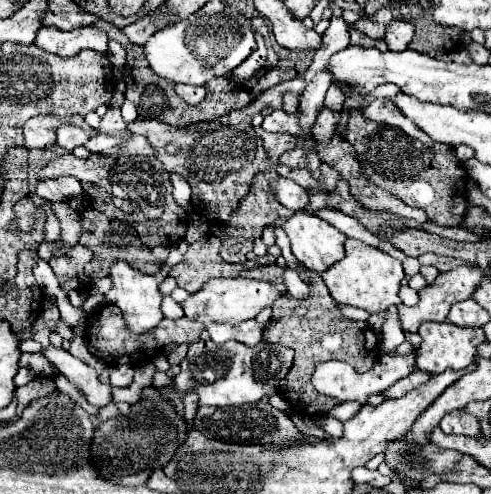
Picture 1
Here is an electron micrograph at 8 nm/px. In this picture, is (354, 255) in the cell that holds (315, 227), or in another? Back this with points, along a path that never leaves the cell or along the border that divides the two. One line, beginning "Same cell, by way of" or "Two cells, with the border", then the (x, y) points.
Two cells, with the border (321, 274), (333, 266), (335, 262), (345, 257), (344, 243), (348, 238)

